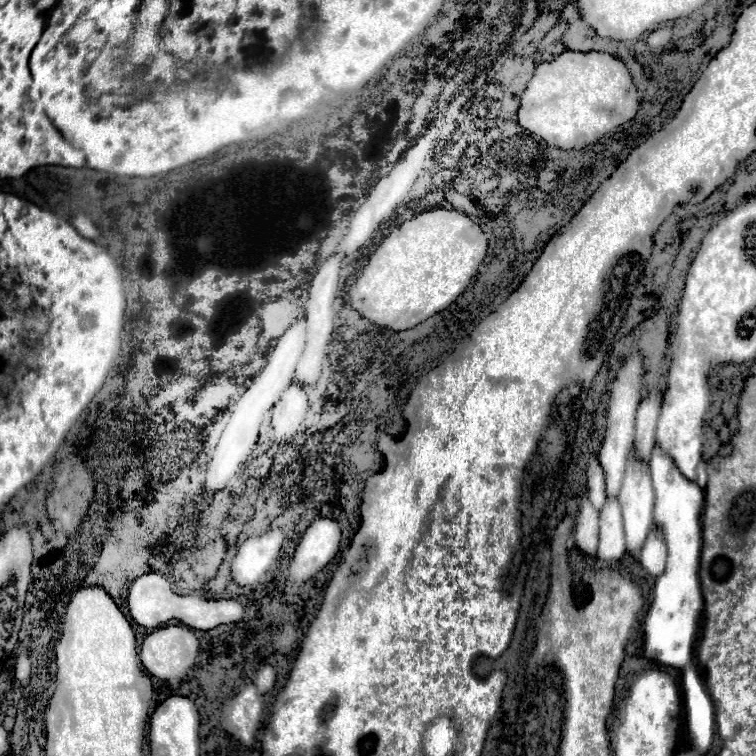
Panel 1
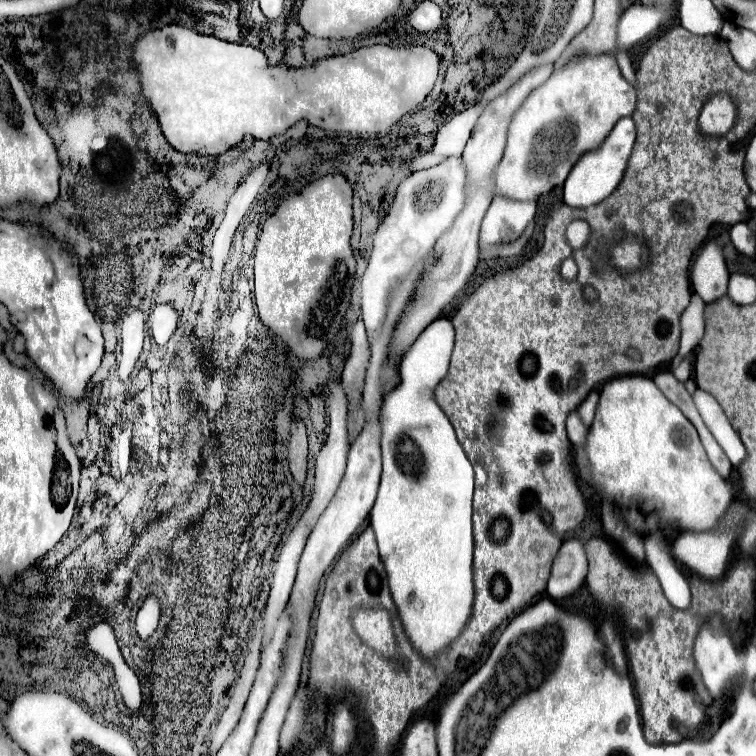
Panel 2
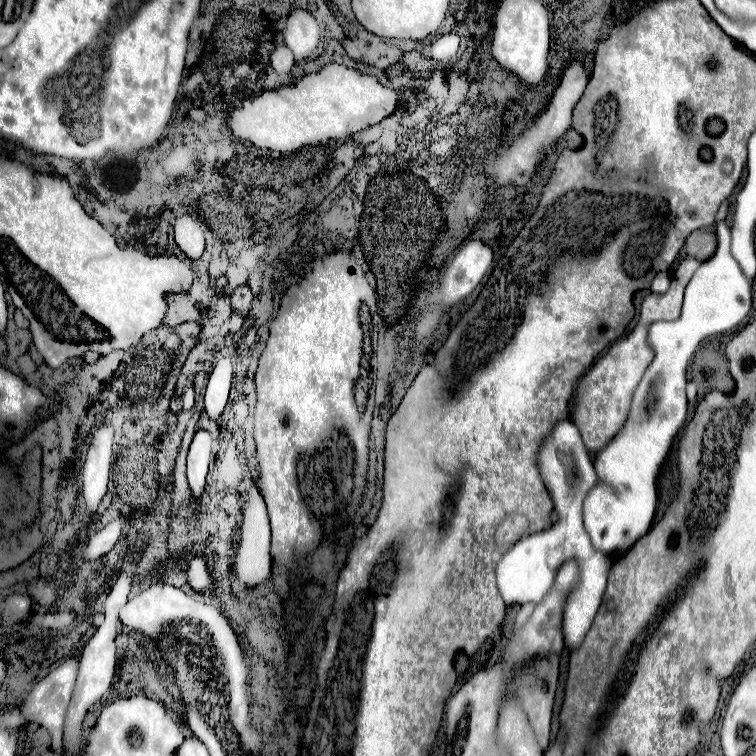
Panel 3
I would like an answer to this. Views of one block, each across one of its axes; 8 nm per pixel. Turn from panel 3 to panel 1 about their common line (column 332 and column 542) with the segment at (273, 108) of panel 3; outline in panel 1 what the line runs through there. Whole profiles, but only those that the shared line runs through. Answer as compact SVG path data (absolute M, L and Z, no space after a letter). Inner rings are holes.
M566 50L552 62L544 62L536 68L520 100L518 122L546 144L574 150L588 146L606 132L630 122L638 108L638 92L622 60L604 52Z

